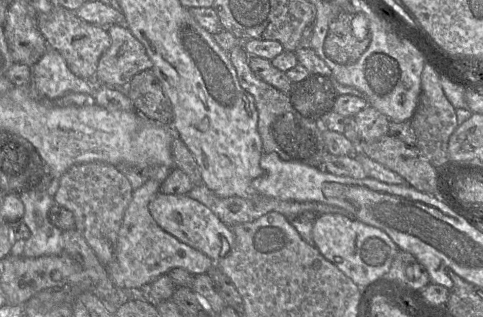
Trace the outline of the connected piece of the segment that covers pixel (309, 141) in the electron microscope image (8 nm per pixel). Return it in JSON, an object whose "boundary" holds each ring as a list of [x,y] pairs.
{"boundary":[[[243,43],[233,48],[229,52],[229,57],[236,69],[241,87],[254,97],[258,111],[258,132],[262,140],[264,153],[276,153],[284,161],[301,163],[322,169],[324,157],[329,153],[323,139],[324,130],[327,129],[322,128],[320,122],[300,114],[292,105],[289,94],[281,92],[254,74],[249,66],[249,54],[244,49]]]}

